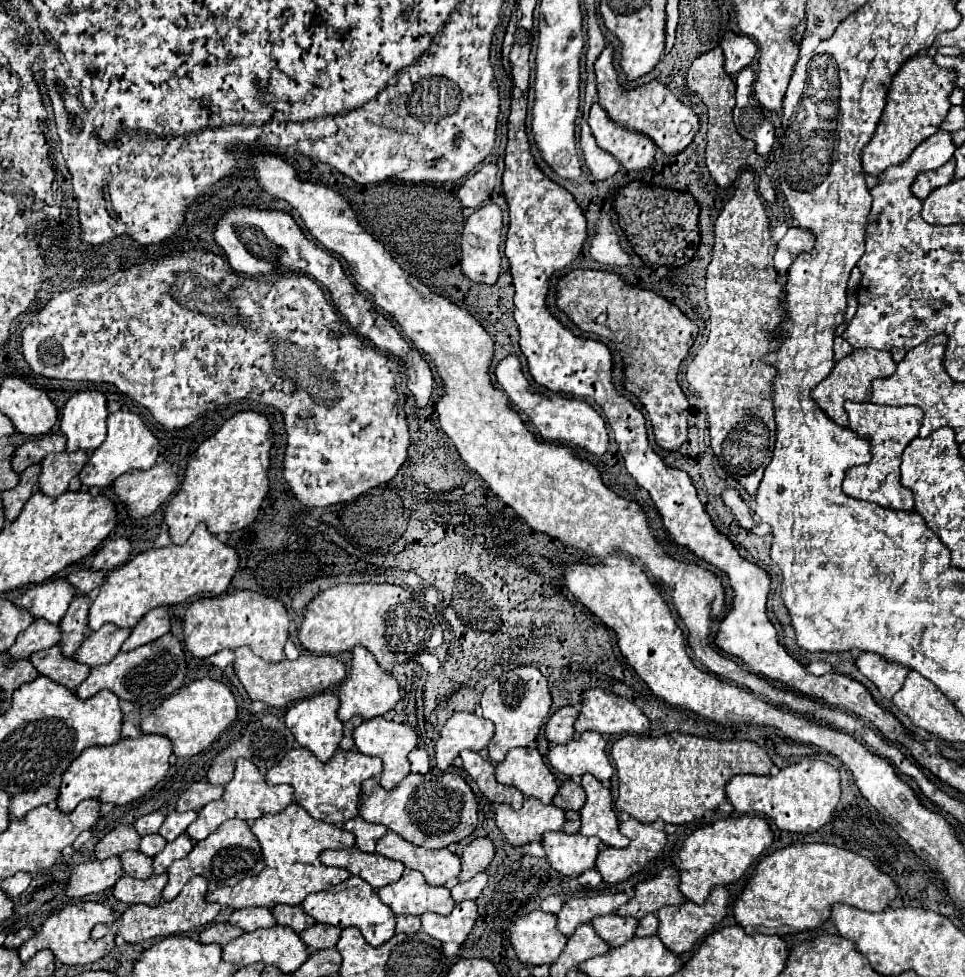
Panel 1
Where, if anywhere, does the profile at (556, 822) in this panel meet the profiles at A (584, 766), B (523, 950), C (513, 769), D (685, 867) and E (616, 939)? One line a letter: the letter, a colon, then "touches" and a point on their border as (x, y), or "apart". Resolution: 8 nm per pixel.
A: apart
B: apart
C: touches (538, 800)
D: apart
E: apart

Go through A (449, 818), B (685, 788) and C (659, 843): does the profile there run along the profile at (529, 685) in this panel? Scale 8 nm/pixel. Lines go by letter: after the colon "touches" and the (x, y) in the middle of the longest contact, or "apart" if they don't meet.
A: apart
B: apart
C: apart

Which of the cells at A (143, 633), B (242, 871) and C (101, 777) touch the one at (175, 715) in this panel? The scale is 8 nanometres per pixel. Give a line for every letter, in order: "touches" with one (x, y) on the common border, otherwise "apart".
A: apart
B: apart
C: touches (164, 736)

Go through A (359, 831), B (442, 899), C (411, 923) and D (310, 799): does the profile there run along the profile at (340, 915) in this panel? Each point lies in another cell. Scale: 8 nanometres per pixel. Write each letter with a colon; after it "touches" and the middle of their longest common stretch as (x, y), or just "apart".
A: apart
B: touches (385, 904)
C: touches (395, 925)
D: apart

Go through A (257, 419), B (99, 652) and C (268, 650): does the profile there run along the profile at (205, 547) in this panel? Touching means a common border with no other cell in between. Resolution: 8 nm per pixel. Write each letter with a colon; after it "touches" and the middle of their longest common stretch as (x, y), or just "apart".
A: touches (192, 532)
B: touches (111, 623)
C: touches (210, 594)

